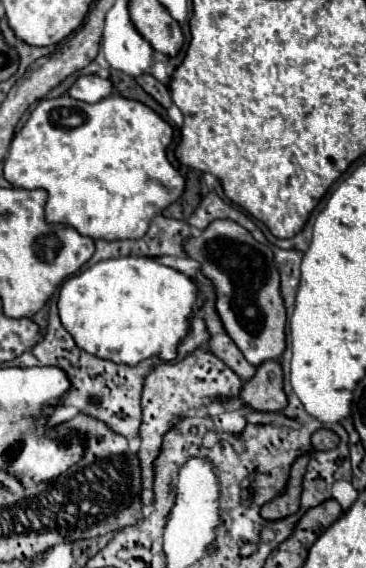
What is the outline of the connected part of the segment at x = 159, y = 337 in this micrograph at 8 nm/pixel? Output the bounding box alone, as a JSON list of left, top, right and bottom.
[57,255,199,365]

